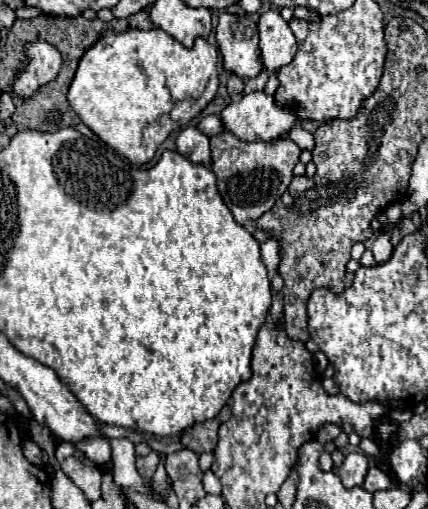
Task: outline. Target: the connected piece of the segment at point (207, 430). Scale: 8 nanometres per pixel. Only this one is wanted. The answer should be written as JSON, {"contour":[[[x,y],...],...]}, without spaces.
{"contour":[[[224,406],[216,418],[206,420],[204,424],[194,424],[192,428],[184,430],[180,442],[184,448],[196,452],[198,456],[204,452],[212,452],[218,440],[218,428],[222,422],[226,422],[230,418],[230,408]]]}

